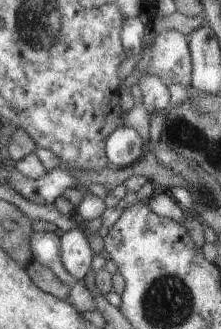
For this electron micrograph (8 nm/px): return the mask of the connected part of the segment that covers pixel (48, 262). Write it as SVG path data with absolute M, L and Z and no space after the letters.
M33 232L30 237L30 252L32 261L45 266L57 277L57 280L63 282L71 288L75 280L69 275L69 272L63 268L61 258L59 258L59 240L55 235L46 232Z

